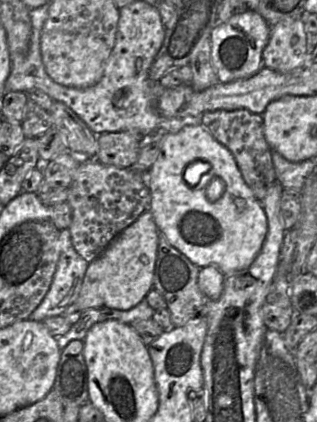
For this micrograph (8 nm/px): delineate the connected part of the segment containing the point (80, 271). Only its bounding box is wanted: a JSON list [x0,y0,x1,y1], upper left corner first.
[29,229,88,322]

